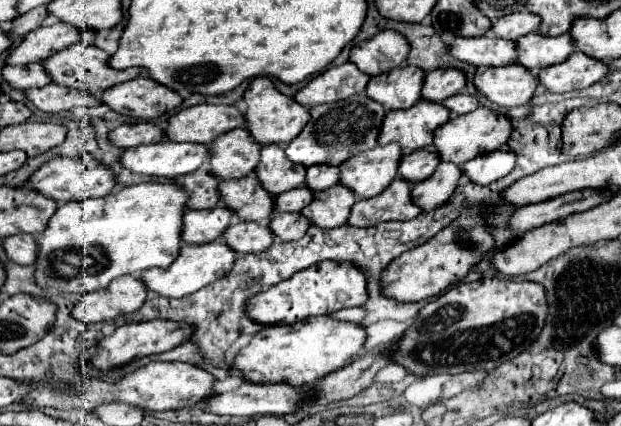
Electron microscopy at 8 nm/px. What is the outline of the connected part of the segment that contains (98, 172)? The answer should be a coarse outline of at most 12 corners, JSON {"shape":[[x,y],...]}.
{"shape":[[57,157],[25,187],[57,203],[97,199],[115,187],[111,169]]}

